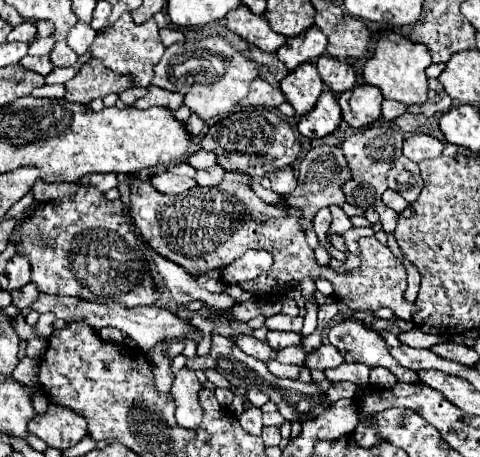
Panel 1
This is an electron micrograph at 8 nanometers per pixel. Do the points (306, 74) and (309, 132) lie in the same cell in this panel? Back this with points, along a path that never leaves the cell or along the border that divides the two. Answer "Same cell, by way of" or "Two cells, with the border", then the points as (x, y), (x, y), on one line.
Two cells, with the border (298, 118), (305, 116), (314, 109), (320, 94), (326, 88)

